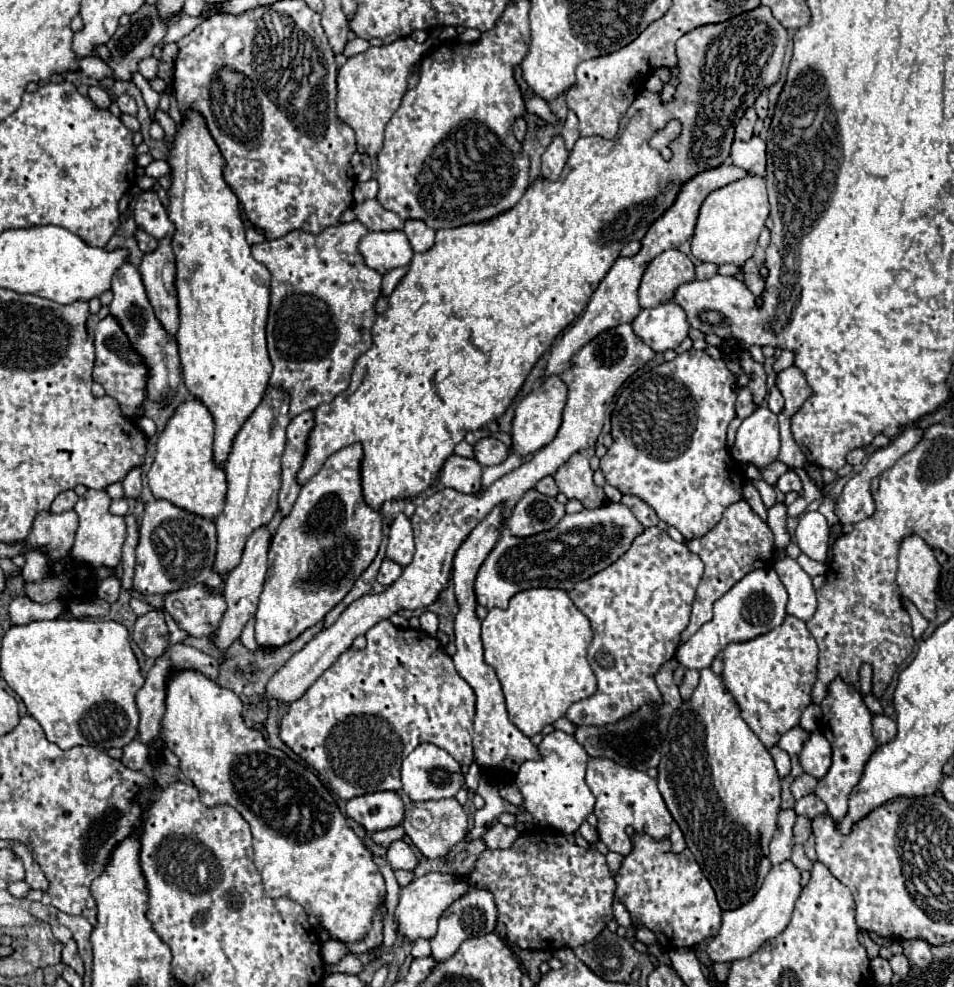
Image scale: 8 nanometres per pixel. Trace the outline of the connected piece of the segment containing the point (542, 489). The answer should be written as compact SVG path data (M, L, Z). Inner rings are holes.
M549 475L549 477L543 477L537 485L535 485L535 489L539 491L539 493L543 493L543 495L549 495L549 497L555 497L557 493L559 493L559 489L557 489L557 485L555 485L555 479Z

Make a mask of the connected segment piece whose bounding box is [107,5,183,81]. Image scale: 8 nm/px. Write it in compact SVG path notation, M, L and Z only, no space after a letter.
M143 5L137 13L131 15L131 21L129 21L127 27L125 25L117 27L117 31L113 33L113 37L107 43L107 47L111 51L111 57L113 57L113 59L107 59L109 67L113 67L113 77L119 79L119 81L129 81L131 75L137 71L139 59L151 55L153 47L163 41L163 37L167 33L167 27L173 25L181 15L183 13L175 13L169 19L161 19L161 15L157 11L157 5Z

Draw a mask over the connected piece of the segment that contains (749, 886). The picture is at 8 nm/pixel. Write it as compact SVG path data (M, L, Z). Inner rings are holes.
M701 669L701 679L691 699L673 713L669 735L661 751L661 763L657 767L659 793L669 813L679 823L689 851L695 855L703 875L715 889L719 907L723 911L733 911L753 899L771 869L769 841L777 829L777 813L781 803L781 781L773 759L767 747L743 721L731 695L721 689L721 677L709 669Z

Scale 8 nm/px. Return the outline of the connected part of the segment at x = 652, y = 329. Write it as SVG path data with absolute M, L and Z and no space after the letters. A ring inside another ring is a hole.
M663 303L655 309L643 309L633 321L635 333L657 353L665 349L677 349L687 337L689 321L685 311L675 303Z

